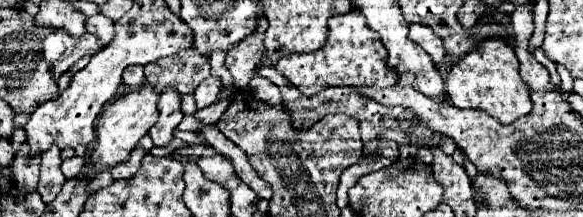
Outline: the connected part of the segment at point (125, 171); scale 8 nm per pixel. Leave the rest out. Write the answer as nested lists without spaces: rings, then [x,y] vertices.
[[[137,147],[135,153],[131,153],[129,161],[117,165],[117,167],[111,171],[111,175],[113,175],[115,179],[131,179],[131,177],[139,171],[139,167],[141,167],[141,159],[143,159],[143,157],[145,157],[143,147]]]

